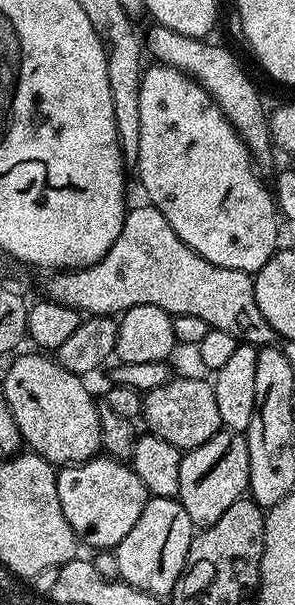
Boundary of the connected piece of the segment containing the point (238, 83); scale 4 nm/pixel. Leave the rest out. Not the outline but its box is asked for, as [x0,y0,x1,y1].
[143,23,275,173]

